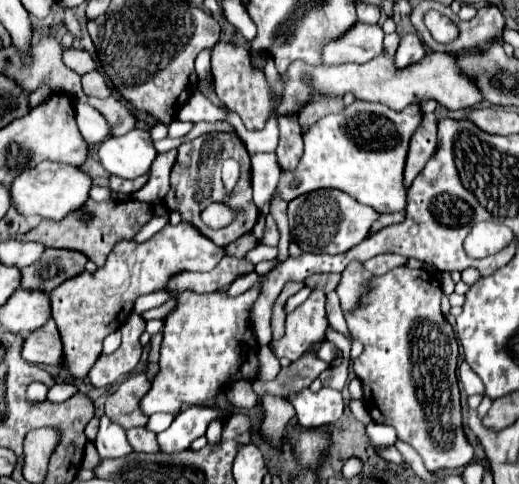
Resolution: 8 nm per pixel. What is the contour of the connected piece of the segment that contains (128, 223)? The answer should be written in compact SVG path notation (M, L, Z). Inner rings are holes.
M88 200L86 206L78 208L74 214L68 214L62 218L62 222L54 220L42 220L36 228L26 232L22 236L24 242L40 242L46 248L68 248L68 250L78 250L86 254L90 260L94 260L98 266L106 260L106 254L114 248L116 242L120 240L132 240L134 234L154 216L152 206L140 200L104 200L104 202L94 202ZM90 212L92 220L86 224L80 220L82 214Z

